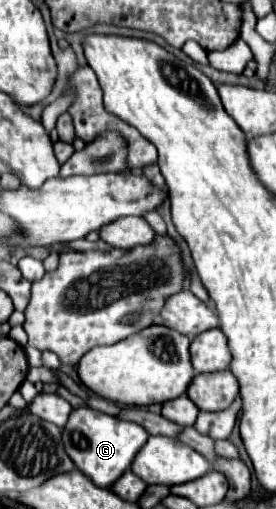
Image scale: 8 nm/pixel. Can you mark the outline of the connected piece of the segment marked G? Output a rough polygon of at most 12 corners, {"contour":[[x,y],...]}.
{"contour":[[90,407],[62,441],[74,465],[110,489],[148,433]]}

